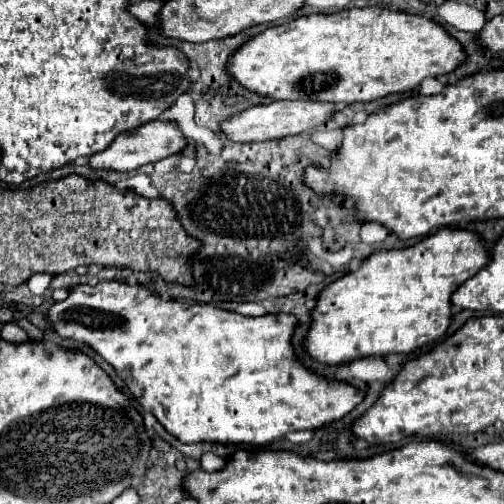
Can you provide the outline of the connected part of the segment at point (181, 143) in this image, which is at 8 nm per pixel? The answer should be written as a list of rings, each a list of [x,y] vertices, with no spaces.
[[[153,121],[153,123],[147,123],[145,127],[139,127],[137,131],[119,135],[113,145],[109,145],[105,151],[101,151],[101,155],[89,157],[89,165],[93,169],[113,169],[113,171],[129,173],[129,171],[137,171],[139,167],[143,167],[147,163],[155,163],[165,157],[177,155],[185,147],[187,147],[187,137],[183,135],[183,131],[177,127],[175,121]]]

